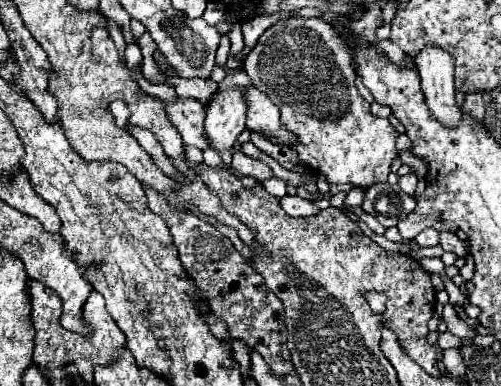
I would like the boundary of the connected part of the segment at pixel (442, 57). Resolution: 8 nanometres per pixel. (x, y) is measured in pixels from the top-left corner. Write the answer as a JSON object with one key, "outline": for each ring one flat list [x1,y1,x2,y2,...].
{"outline":[[426,47,414,59,414,63,422,79,422,93,424,93,428,111,444,127,456,129,462,123,462,111,454,101,452,57,438,47]]}

